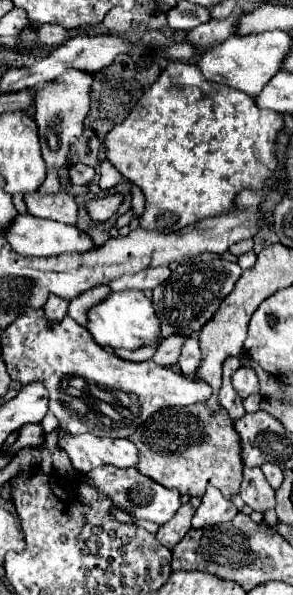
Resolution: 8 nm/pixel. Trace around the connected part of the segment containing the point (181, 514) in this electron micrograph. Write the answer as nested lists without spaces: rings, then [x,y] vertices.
[[[187,503],[187,505],[181,505],[181,509],[175,513],[175,517],[171,521],[167,521],[167,525],[161,525],[159,531],[157,531],[157,541],[161,545],[165,545],[167,549],[173,549],[181,539],[183,535],[191,529],[191,517],[193,517],[193,505]]]

